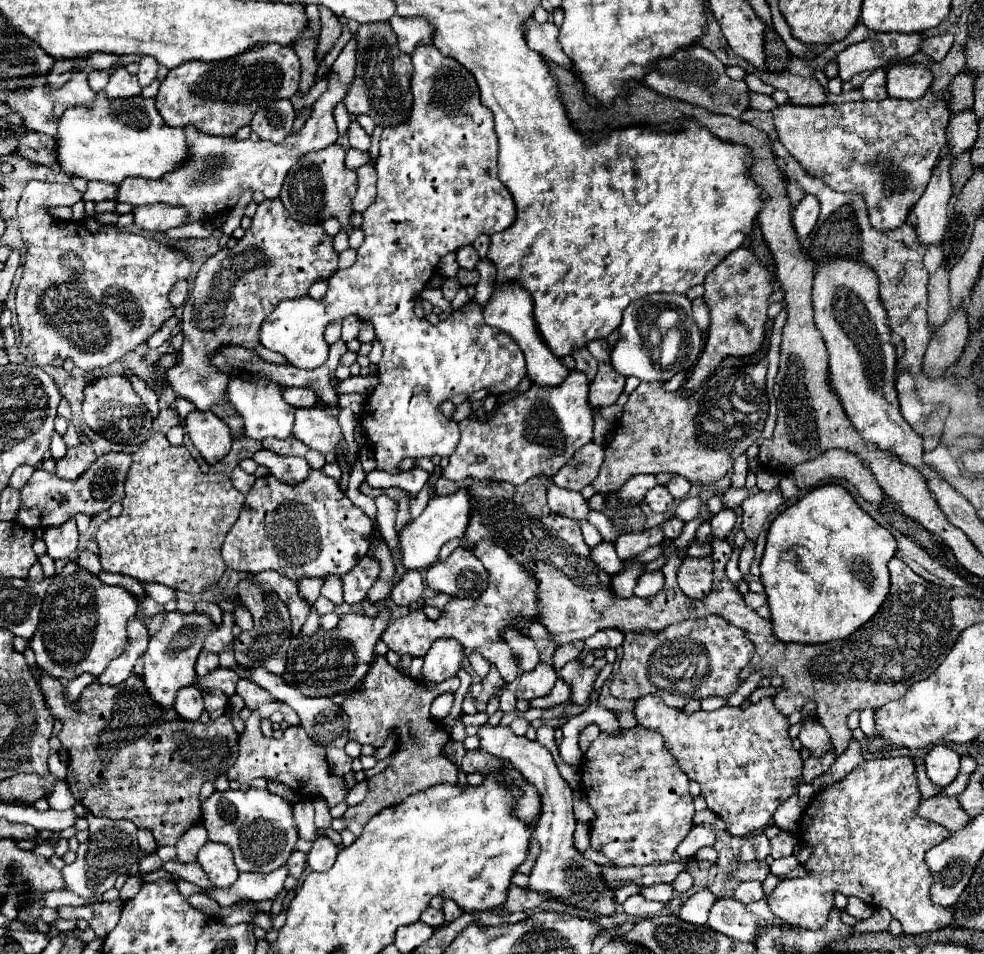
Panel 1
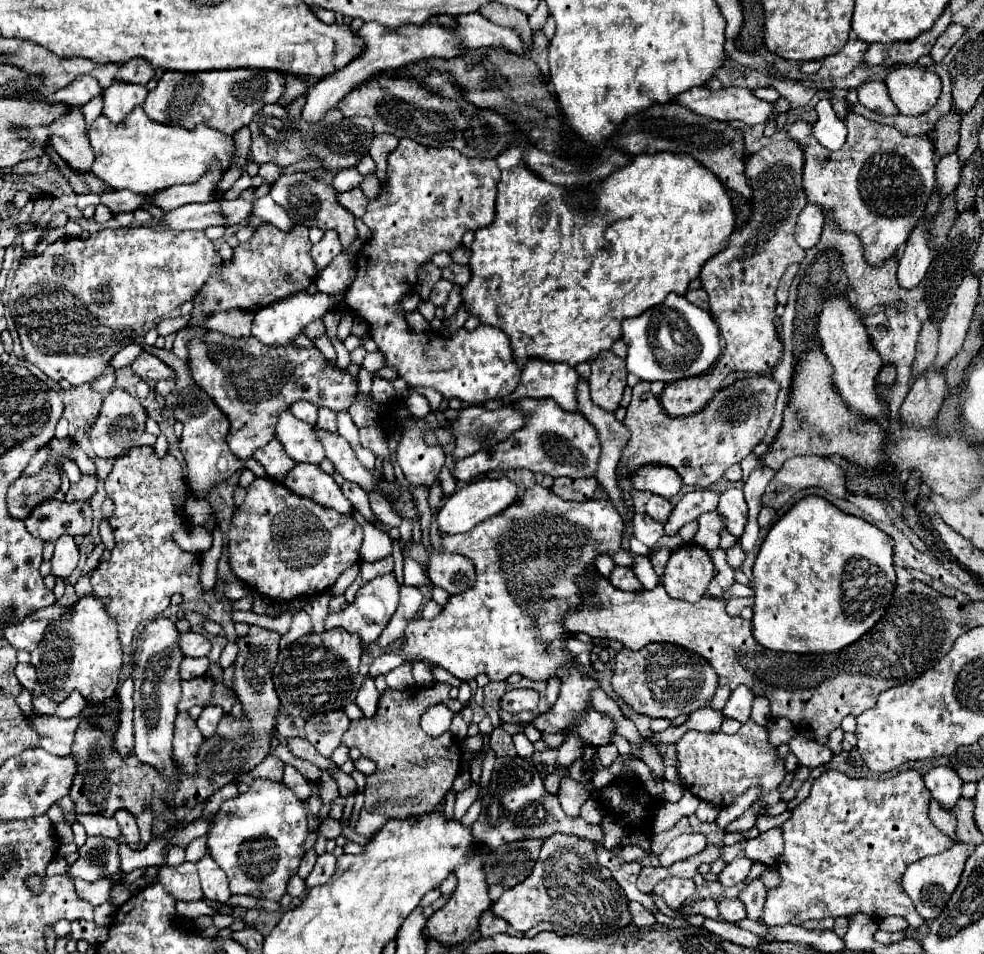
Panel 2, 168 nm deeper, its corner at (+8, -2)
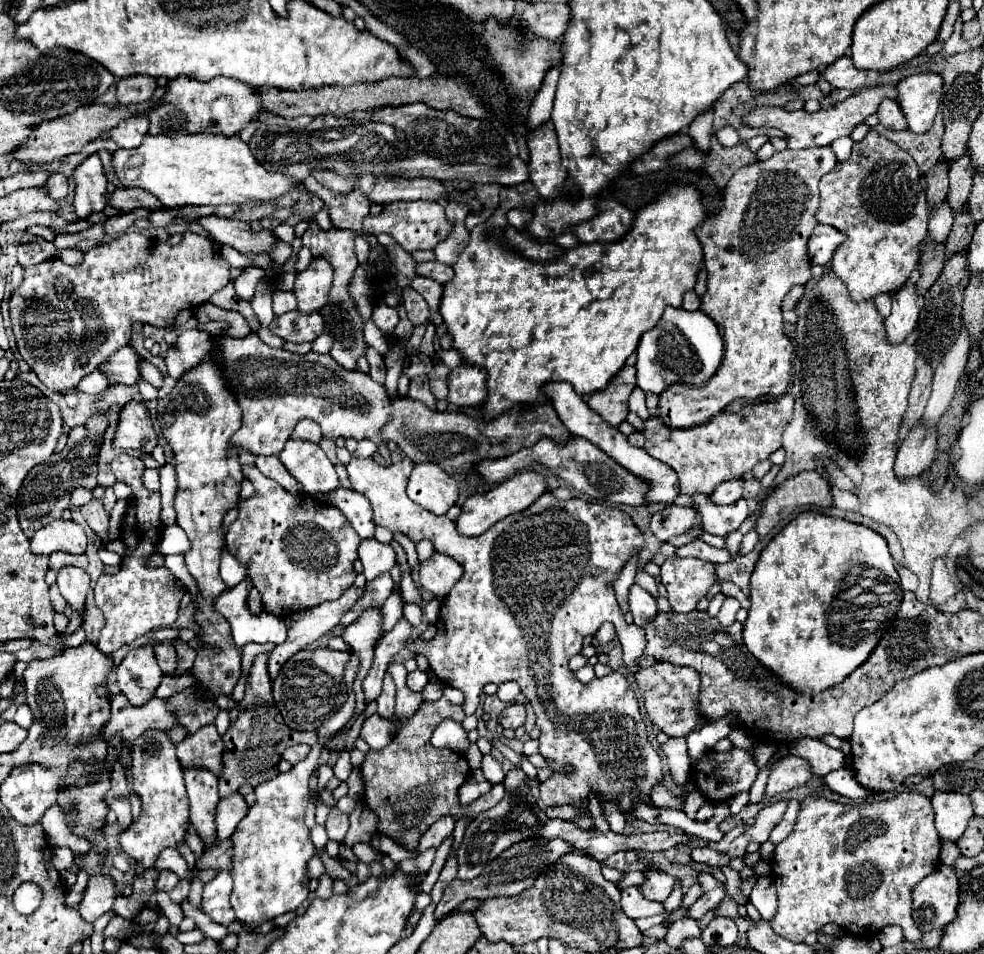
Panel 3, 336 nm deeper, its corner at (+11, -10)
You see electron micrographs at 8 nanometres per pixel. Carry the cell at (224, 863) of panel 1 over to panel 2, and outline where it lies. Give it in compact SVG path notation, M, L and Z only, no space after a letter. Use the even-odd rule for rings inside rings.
M204 856L196 866L198 866L204 898L218 904L226 904L230 898L230 890L228 890L228 878L224 878L220 866L212 862L212 856Z

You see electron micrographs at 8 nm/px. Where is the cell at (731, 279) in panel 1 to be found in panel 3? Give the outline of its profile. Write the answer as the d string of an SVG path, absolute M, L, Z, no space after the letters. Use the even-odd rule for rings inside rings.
M829 146L805 148L805 150L783 150L775 152L767 160L741 166L727 182L725 200L719 214L697 228L697 236L705 250L707 268L707 292L703 296L701 312L709 314L721 330L725 352L717 374L701 388L675 384L659 394L659 416L671 428L691 428L717 416L733 398L757 400L761 396L783 396L791 382L791 358L793 344L783 334L781 300L795 284L805 284L811 278L811 262L805 250L805 242L817 226L815 212L819 206L819 178L833 170L837 158Z

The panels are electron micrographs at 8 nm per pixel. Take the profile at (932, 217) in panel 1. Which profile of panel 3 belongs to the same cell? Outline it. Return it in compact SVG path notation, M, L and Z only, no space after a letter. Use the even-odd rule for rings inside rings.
M911 280L897 292L897 296L893 296L893 310L885 320L887 334L893 342L903 342L915 328L919 318L917 298L917 286Z

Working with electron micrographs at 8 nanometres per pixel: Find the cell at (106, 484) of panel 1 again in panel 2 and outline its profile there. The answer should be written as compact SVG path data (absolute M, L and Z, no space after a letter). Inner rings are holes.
M48 500L44 504L40 504L38 508L34 508L34 512L24 520L28 532L36 538L42 538L44 542L56 542L56 538L60 538L62 534L68 536L86 536L90 534L92 528L92 508L88 502L58 502L58 500Z

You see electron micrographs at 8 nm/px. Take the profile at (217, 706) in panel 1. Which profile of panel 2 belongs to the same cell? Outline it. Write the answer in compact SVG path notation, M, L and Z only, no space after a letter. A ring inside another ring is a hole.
M206 706L204 708L204 712L196 720L198 730L202 732L204 738L212 738L212 734L216 734L216 726L218 726L222 716L224 716L224 712L222 712L220 706Z

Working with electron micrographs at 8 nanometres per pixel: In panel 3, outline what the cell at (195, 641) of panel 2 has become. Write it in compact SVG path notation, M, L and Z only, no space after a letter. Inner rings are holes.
M157 644L155 646L155 656L157 656L157 662L159 662L159 668L167 674L167 672L173 672L177 666L179 666L179 658L177 658L177 652L171 644Z

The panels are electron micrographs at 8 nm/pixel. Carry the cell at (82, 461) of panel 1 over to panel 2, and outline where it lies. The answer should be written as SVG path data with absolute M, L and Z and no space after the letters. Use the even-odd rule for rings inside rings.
M82 476L82 480L74 486L70 486L70 492L66 494L68 502L82 502L82 500L90 500L96 494L96 486L98 480L94 476Z

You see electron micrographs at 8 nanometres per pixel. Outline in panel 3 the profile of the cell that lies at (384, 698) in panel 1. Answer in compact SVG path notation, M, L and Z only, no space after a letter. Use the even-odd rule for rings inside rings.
M441 698L437 702L423 702L415 712L415 718L409 718L405 724L399 724L399 730L395 732L393 740L381 750L369 750L365 754L365 762L361 764L361 774L365 778L363 798L365 804L375 810L379 818L379 832L409 850L417 846L421 834L441 816L451 814L455 818L475 818L475 814L479 814L461 808L457 800L457 790L469 774L469 764L465 756L459 756L457 752L447 748L433 748L429 742L433 728L445 718L463 722L465 712L461 710L461 706L451 704L447 698Z

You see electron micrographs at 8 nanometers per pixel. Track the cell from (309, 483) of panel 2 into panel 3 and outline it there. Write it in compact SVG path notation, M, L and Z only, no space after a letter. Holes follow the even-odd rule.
M337 488L333 492L327 492L323 494L323 500L325 504L341 510L361 538L373 538L375 522L369 500L361 498L361 494L347 488Z

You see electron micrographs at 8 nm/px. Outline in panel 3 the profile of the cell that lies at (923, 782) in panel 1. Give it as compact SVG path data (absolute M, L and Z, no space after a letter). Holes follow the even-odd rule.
M943 840L941 842L941 856L939 858L941 858L943 864L953 866L959 856L961 856L961 852L959 852L959 848L957 848L957 844L953 840Z

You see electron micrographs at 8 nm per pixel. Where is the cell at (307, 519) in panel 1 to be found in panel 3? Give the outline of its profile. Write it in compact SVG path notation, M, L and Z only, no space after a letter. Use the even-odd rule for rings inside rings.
M245 468L245 478L255 486L255 494L239 502L239 518L229 526L225 536L227 550L247 568L247 578L263 596L263 608L283 618L289 612L313 608L327 600L337 600L355 582L353 562L357 560L359 534L353 532L347 518L337 510L321 504L309 494L289 494L277 482L265 478L257 468Z

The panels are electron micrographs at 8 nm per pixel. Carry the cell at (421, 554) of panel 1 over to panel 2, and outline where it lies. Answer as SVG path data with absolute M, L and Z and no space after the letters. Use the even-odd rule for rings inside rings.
M496 478L496 480L476 480L468 482L462 488L458 488L456 494L452 494L444 506L438 512L438 524L440 524L440 534L460 534L472 530L476 524L482 520L506 510L514 500L518 498L518 484L514 484L508 478Z

